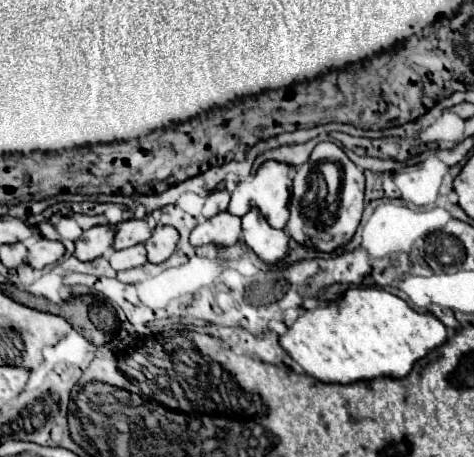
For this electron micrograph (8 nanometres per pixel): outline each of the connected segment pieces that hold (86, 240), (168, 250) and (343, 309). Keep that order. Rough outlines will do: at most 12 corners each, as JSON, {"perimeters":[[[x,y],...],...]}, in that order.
{"perimeters":[[[113,226],[85,230],[75,258],[91,262],[113,246]],[[155,228],[145,242],[147,260],[165,262],[175,252],[179,232]],[[383,288],[305,310],[281,346],[309,376],[405,378],[447,328]]]}

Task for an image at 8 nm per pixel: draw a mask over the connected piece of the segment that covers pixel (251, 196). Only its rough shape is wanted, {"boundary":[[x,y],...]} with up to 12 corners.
{"boundary":[[265,162],[231,194],[227,212],[257,208],[273,226],[289,220],[289,166]]}

